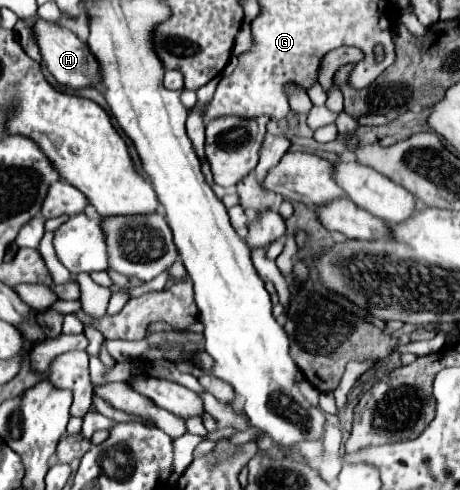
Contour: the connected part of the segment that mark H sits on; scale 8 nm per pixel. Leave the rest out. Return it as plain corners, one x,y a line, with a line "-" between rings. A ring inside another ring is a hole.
40,16
30,20
30,28
34,30
34,40
38,42
38,48
40,48
40,54
42,54
42,60
44,60
48,72
60,84
66,84
72,88
84,88
84,86
90,86
96,76
100,76
100,68
98,68
96,58
90,54
88,46
82,44
72,30
60,26
58,22
50,24
50,22
42,20

